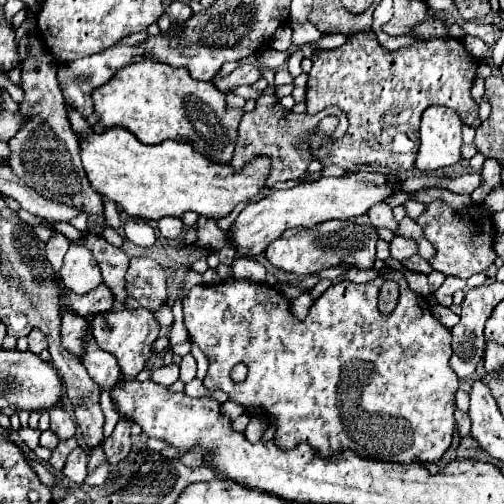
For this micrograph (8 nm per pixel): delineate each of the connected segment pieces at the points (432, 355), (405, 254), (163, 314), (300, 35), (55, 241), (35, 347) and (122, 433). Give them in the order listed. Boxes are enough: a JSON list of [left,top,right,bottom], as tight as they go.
[[183,271,459,465],[391,237,417,261],[154,304,173,328],[289,21,323,45],[45,233,71,271],[29,329,47,355],[105,417,131,463]]

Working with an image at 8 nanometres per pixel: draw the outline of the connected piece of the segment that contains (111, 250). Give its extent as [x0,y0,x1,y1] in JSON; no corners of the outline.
[83,235,129,311]

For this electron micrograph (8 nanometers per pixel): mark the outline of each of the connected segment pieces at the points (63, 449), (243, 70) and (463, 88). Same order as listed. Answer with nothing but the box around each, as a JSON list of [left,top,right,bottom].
[[49,437,77,469],[213,65,261,93],[307,31,481,171]]

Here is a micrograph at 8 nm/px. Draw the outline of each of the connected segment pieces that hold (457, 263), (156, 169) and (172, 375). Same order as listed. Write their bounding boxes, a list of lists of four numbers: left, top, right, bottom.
[[417,201,497,279],[81,127,271,221],[151,363,179,385]]

